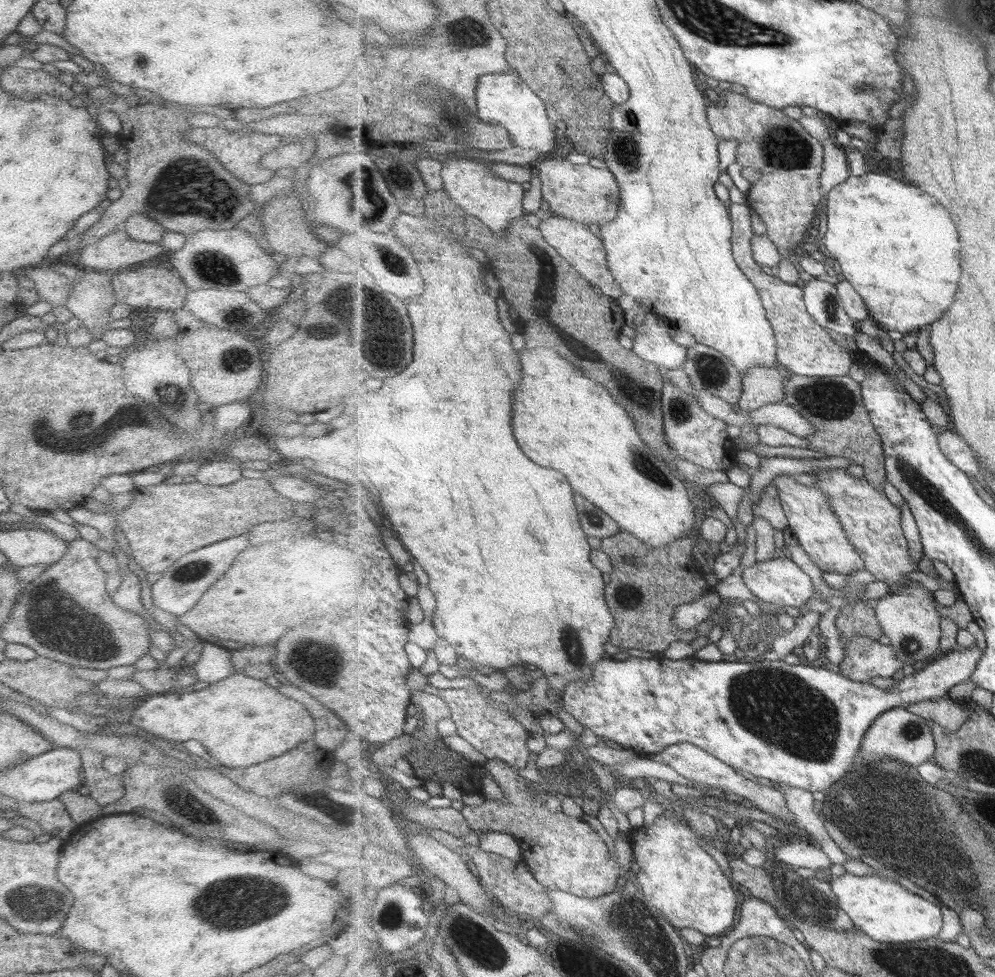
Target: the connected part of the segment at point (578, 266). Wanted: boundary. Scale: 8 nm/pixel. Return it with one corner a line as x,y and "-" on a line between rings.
549,216
541,219
540,230
545,241
557,252
566,258
579,274
589,280
589,282
600,287
603,294
619,298
624,294
623,288
619,286
617,278
609,270
609,260
607,260
607,248
602,240
599,240
588,224
577,222
576,220
565,219
561,216

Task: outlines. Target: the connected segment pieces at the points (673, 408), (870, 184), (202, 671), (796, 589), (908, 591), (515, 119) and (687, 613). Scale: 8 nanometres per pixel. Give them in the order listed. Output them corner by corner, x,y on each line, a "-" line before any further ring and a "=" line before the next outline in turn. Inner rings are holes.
669,377
664,378
662,400
668,444
672,446
678,457
711,471
728,472
736,467
737,454
740,450
737,450
731,436
727,434
728,424
724,420
705,411
693,393
681,389
=
866,172
859,176
851,175
847,182
843,182
831,188
831,192
826,197
826,214
827,214
827,232
822,245
827,248
828,252
839,262
843,276
855,287
855,290
864,298
871,317
877,325
882,327
883,331
895,330
903,335
907,333
915,333
921,326
931,326
937,320
949,311
949,307
956,302
957,291
961,283
961,275
963,274
963,266
961,266
961,242
960,235
957,232
955,222
951,220
951,214
939,204
937,198
929,196
927,192
915,188
915,186
907,186
901,180
891,178
887,174
=
207,642
203,644
199,658
192,667
198,680
209,685
235,672
231,664
231,651
=
790,556
758,561
751,568
744,570
743,577
746,587
750,589
753,595
767,603
779,606
785,605
801,608
801,606
806,604
808,598
816,594
812,579
=
919,584
903,585
895,590
874,605
884,634
892,640
897,658
905,664
915,664
935,656
941,646
943,618
935,608
933,592
=
517,70
505,72
505,74
485,74
481,76
481,86
477,88
477,100
479,100
479,112
485,123
495,125
503,124
509,129
513,137
513,146
523,149
534,149
538,153
551,152
557,146
557,134
545,101
528,86
519,76
=
716,591
705,593
699,600
679,606
673,616
673,623
679,625
681,630
695,629
695,626
705,622
709,616
715,617
711,615
711,609
719,608
721,602
723,602
723,598

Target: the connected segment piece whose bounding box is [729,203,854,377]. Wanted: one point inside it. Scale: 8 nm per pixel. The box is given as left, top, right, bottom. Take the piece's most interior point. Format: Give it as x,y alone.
804,348

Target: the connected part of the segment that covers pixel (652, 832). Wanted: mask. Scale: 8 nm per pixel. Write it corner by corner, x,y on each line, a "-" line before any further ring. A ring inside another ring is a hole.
662,814
650,826
633,828
628,838
636,858
636,882
651,906
656,906
672,926
694,929
708,937
733,927
739,908
737,892
715,858
699,846
699,834
685,819

